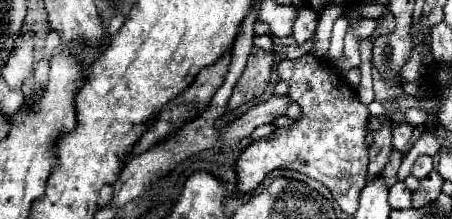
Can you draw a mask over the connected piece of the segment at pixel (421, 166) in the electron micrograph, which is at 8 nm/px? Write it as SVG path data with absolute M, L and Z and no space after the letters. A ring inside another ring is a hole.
M420 156L420 158L414 162L412 176L416 176L416 178L424 178L430 170L432 170L432 160L428 160L426 156Z

